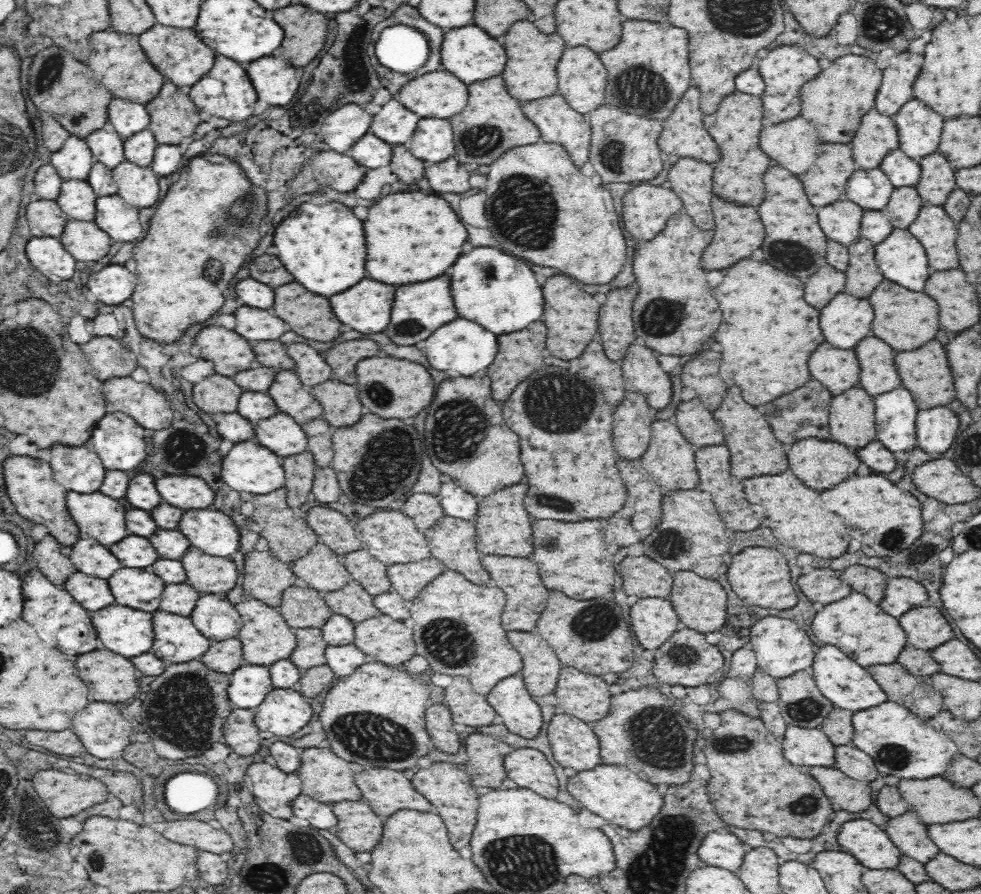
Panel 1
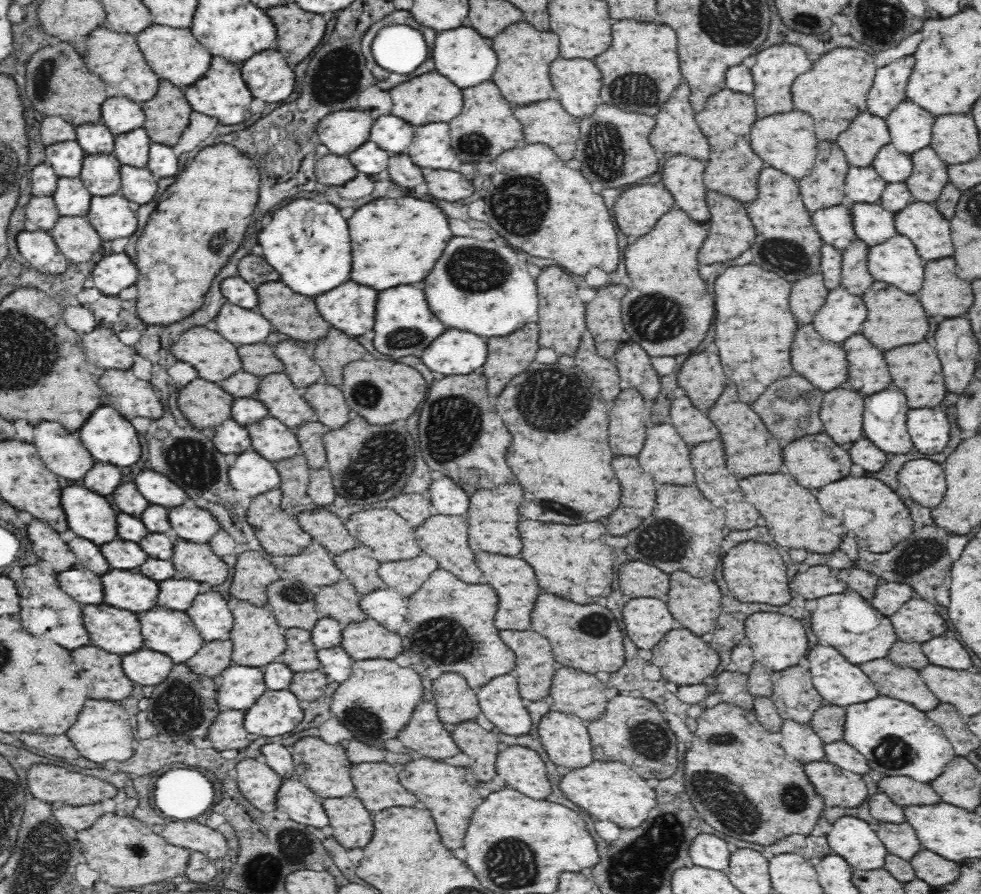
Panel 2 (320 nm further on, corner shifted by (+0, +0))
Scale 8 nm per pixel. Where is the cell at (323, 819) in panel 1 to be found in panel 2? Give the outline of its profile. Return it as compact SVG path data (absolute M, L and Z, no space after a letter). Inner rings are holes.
M284 779L284 781L276 796L278 808L286 810L293 821L329 830L329 816L313 791L298 780Z

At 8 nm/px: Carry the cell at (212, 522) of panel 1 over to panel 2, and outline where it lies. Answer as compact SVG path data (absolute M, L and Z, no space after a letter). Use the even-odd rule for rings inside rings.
M195 504L176 506L168 510L172 535L181 540L206 544L222 530L220 521L208 509Z

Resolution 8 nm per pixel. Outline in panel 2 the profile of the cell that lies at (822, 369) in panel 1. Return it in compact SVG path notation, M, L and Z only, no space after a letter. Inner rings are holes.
M804 326L792 344L792 366L822 392L830 392L848 380L848 360L842 346L824 342L812 326Z

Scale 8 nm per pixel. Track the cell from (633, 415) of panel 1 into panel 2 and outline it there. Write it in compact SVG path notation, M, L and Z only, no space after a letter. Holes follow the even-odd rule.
M622 389L614 408L610 408L610 428L608 428L608 440L614 456L636 456L646 440L646 426L644 426L644 397L636 389Z

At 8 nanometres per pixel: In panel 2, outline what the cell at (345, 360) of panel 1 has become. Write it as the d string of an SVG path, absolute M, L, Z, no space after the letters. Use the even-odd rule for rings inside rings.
M340 334L340 338L332 340L332 342L320 342L314 350L314 356L318 360L318 364L322 366L325 378L330 380L330 384L340 388L342 382L342 368L354 360L364 358L366 350L360 342L356 342L354 338Z

